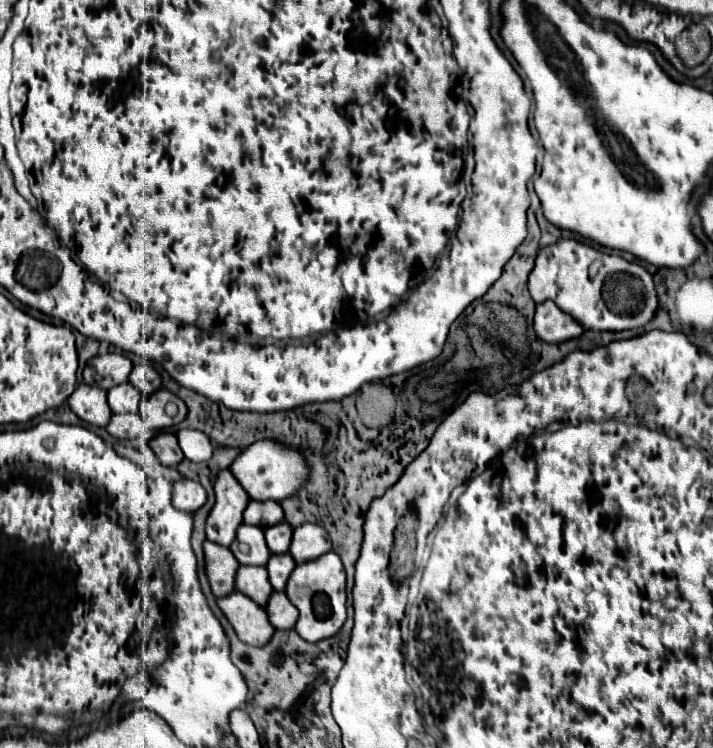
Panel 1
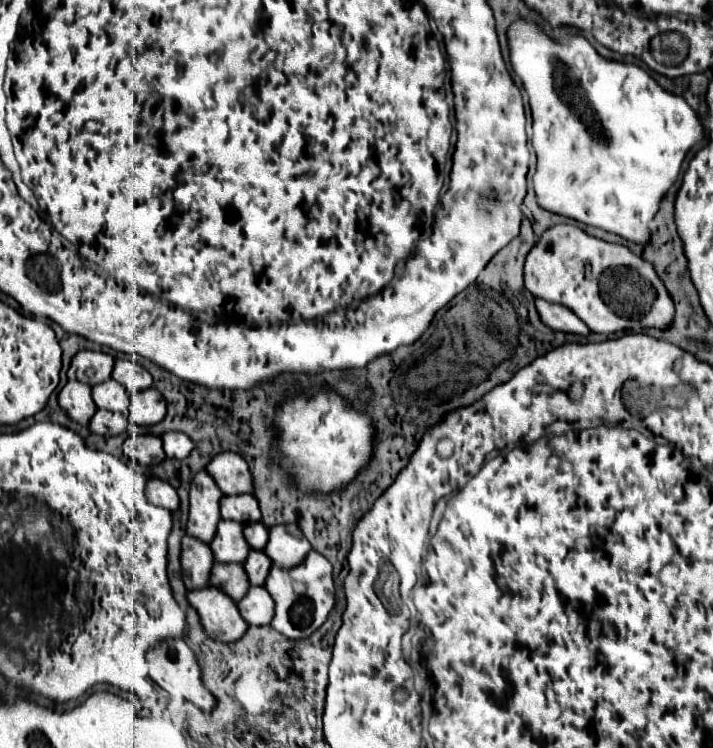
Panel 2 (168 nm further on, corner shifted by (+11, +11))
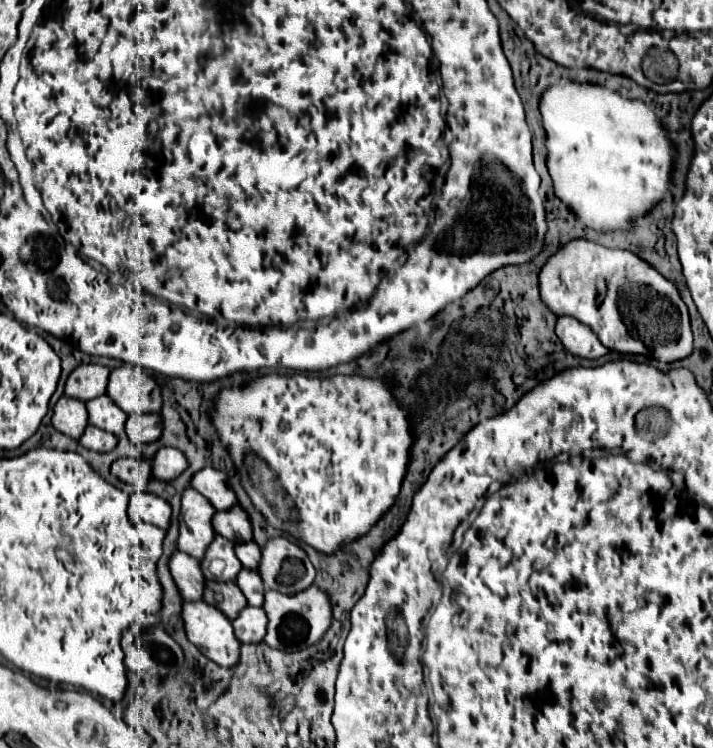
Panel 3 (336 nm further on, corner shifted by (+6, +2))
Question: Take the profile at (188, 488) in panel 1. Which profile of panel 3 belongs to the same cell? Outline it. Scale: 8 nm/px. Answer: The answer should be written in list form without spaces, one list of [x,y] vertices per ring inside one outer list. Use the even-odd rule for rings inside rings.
[[[133,493],[129,499],[129,519],[133,523],[149,523],[165,531],[171,519],[171,507],[157,495]]]

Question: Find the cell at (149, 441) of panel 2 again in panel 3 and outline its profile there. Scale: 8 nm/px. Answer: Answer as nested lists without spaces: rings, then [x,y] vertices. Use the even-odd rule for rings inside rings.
[[[117,459],[111,465],[111,473],[123,481],[123,483],[131,483],[135,485],[139,481],[139,485],[145,485],[149,481],[149,469],[151,465],[147,461],[137,461],[137,459]]]

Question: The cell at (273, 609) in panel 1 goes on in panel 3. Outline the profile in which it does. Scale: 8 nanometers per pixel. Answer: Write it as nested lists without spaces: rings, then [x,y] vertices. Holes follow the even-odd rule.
[[[245,607],[233,621],[235,637],[241,643],[261,643],[265,637],[265,613],[261,607]]]

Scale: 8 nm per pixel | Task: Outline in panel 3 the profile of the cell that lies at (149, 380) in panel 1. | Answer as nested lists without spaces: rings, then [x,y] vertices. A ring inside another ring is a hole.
[[[117,367],[109,375],[107,383],[107,395],[113,399],[113,403],[121,409],[125,409],[127,415],[133,413],[161,413],[161,389],[159,385],[141,369],[141,367]]]

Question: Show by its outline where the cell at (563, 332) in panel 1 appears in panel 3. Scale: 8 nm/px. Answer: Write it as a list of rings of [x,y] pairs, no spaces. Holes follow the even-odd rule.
[[[559,317],[557,321],[557,337],[561,339],[563,347],[581,357],[581,359],[599,359],[609,353],[607,347],[597,339],[597,335],[573,317]]]

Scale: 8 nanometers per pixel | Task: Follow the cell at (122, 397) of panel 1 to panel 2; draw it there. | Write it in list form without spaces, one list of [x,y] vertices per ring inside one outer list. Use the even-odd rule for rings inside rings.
[[[112,378],[102,382],[102,384],[92,386],[92,398],[94,398],[98,408],[112,410],[112,412],[122,412],[122,414],[128,412],[126,388],[120,382],[112,380]]]

